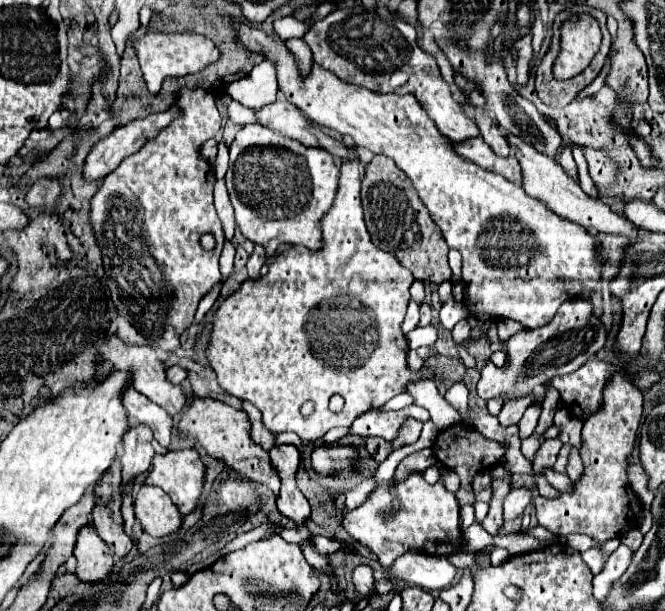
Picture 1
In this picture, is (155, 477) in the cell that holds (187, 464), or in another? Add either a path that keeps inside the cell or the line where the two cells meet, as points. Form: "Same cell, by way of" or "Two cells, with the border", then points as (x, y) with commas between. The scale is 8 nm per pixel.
Same cell, by way of (175, 476)

